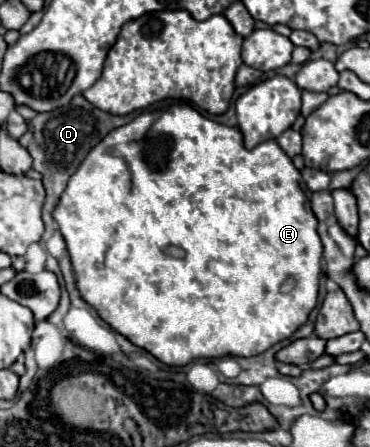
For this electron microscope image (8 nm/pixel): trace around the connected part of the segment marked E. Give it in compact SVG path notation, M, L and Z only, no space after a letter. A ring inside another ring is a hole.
M174 103L168 111L158 111L160 129L154 133L154 113L146 111L132 119L130 123L116 127L90 149L86 159L78 165L78 171L68 179L66 189L62 191L52 217L58 223L58 229L66 241L66 249L70 255L76 289L80 297L90 303L96 313L110 323L112 329L128 337L134 345L152 353L158 361L174 367L188 365L194 359L218 359L218 357L252 357L260 355L278 341L288 339L300 325L306 323L308 313L314 309L318 299L318 277L322 271L322 243L318 237L318 221L310 209L310 201L306 199L304 191L300 189L300 171L292 165L292 159L278 147L274 139L260 143L254 149L246 149L242 141L242 133L236 127L226 127L200 115L188 103ZM166 245L176 245L186 251L184 259L168 257L162 249ZM292 277L294 287L292 291L284 293L280 287L284 281Z

